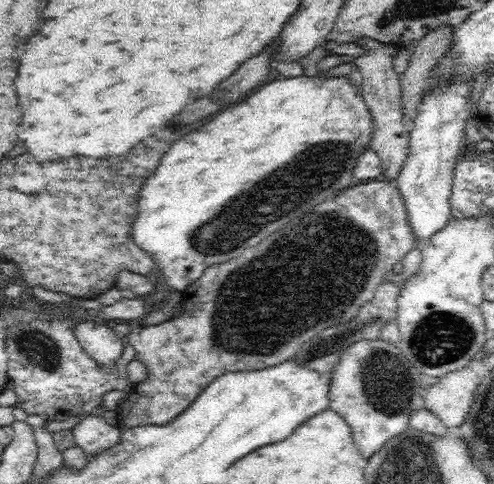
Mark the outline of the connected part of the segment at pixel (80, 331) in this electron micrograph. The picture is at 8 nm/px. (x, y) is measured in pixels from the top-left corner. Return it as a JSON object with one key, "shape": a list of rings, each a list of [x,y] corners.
{"shape":[[[83,321],[74,326],[74,337],[100,366],[112,366],[124,352],[124,342],[109,323]]]}

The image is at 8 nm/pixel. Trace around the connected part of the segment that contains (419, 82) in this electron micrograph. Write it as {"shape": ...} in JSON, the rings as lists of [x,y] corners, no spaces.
{"shape":[[[444,25],[426,33],[411,45],[408,68],[399,75],[404,122],[407,127],[411,126],[418,114],[430,71],[436,68],[441,58],[450,50],[453,33],[450,25]]]}

